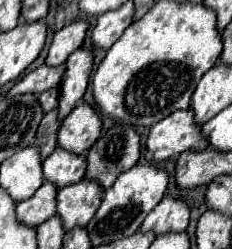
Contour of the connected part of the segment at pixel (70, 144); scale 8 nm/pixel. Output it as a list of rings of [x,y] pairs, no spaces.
[[[80,103],[62,121],[58,129],[58,147],[82,155],[96,143],[96,139],[100,137],[100,129],[100,115],[90,105]]]

